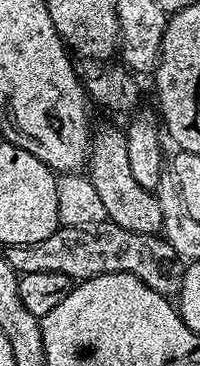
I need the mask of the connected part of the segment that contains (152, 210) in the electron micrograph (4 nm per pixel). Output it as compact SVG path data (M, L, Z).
M104 128L91 137L86 175L94 190L98 190L111 223L122 226L122 230L134 230L134 234L154 236L161 231L163 218L159 195L153 189L138 186L134 174L130 174L130 157L126 155L126 138L121 129Z

